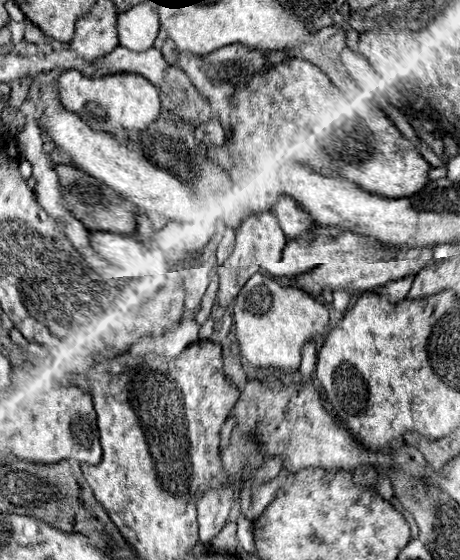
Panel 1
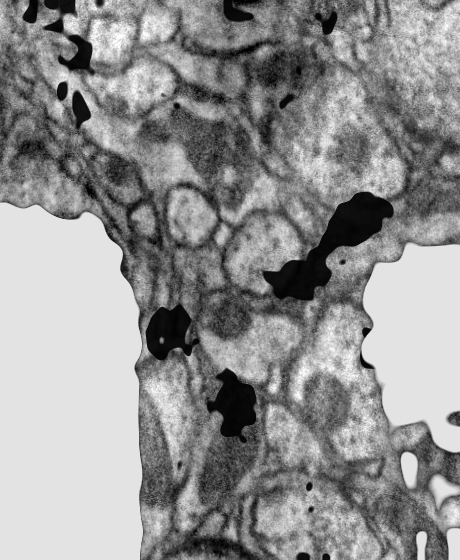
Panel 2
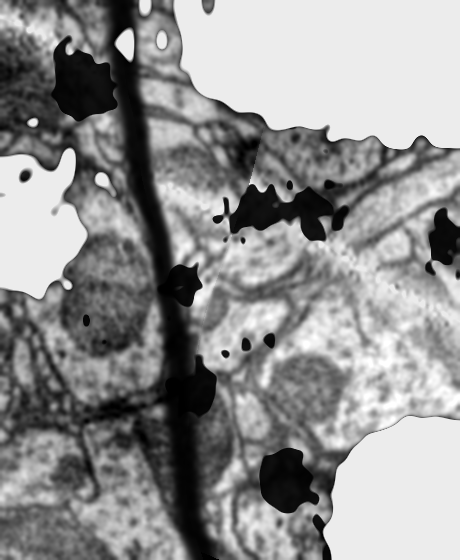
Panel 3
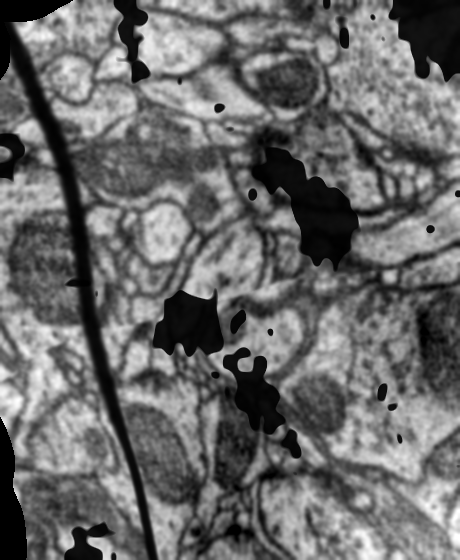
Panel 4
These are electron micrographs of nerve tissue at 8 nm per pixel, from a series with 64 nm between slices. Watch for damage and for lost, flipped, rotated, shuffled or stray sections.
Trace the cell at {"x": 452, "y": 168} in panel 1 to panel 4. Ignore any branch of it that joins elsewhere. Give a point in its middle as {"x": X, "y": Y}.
{"x": 453, "y": 169}

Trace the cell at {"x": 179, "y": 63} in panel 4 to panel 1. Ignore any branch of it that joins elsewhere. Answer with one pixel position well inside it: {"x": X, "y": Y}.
{"x": 250, "y": 15}

